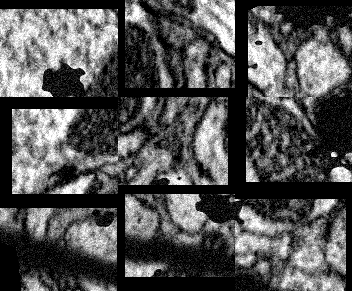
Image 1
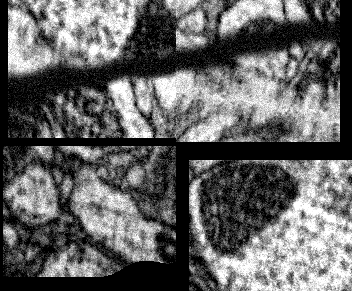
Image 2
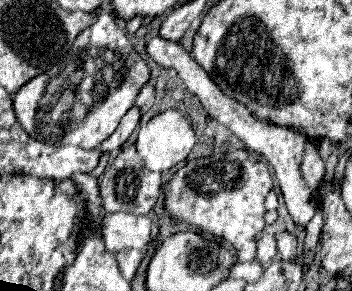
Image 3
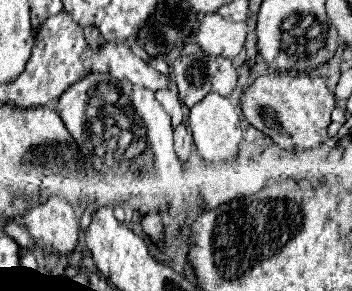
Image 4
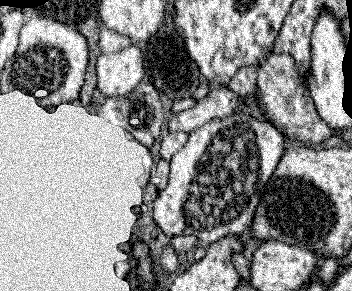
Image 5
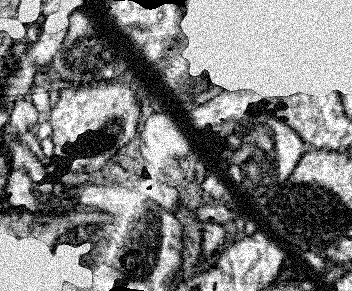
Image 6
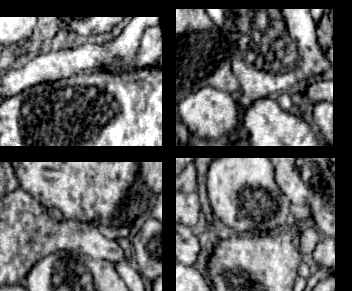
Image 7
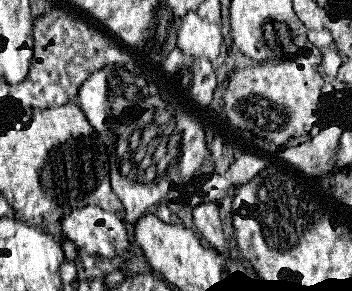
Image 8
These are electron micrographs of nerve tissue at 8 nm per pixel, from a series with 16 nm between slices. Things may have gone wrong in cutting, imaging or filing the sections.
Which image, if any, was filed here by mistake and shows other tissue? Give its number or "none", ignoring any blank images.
none

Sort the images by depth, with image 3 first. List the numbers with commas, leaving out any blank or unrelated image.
3, 8, 7, 6, 4, 2, 5, 1

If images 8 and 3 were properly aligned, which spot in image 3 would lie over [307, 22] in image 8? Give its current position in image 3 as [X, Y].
[230, 282]

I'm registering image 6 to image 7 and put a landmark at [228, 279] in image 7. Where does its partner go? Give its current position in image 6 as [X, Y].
[122, 126]

